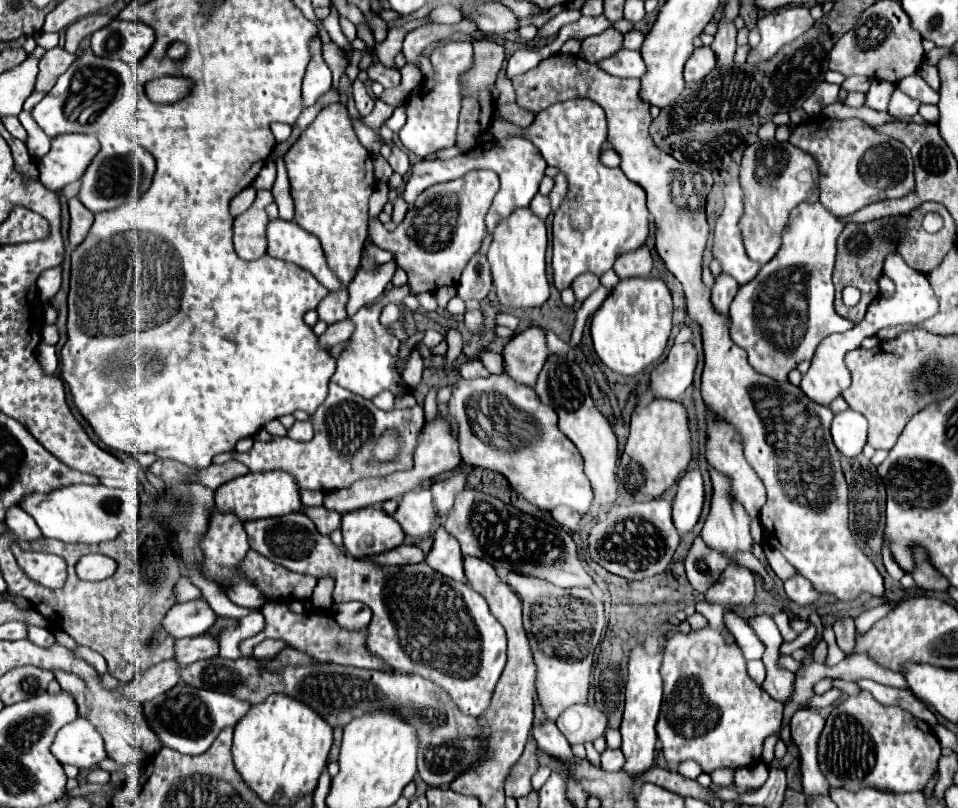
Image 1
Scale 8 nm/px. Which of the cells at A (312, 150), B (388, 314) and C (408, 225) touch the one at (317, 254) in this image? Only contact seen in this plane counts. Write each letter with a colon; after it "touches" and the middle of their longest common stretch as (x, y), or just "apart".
A: touches (315, 236)
B: apart
C: apart

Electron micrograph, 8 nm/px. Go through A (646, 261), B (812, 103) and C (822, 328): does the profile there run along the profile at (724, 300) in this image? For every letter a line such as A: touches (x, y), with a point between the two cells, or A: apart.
A: apart
B: apart
C: touches (731, 302)

